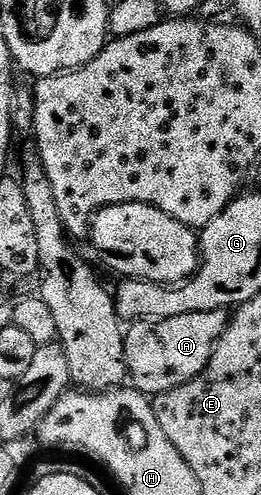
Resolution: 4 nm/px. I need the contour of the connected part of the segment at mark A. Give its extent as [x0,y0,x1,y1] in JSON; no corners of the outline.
[124,311,229,397]

